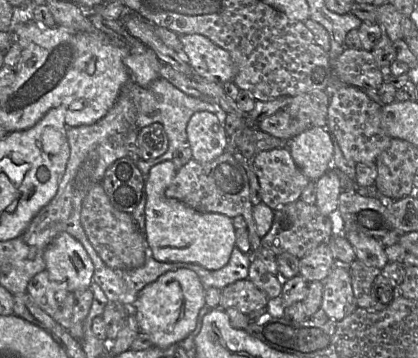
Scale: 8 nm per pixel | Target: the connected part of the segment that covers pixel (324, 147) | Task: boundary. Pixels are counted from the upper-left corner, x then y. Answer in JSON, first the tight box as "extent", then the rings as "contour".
{"extent":[288,127,333,181],"contour":[[[310,127],[289,140],[288,149],[298,168],[310,181],[317,181],[333,168],[333,137],[326,128]]]}

